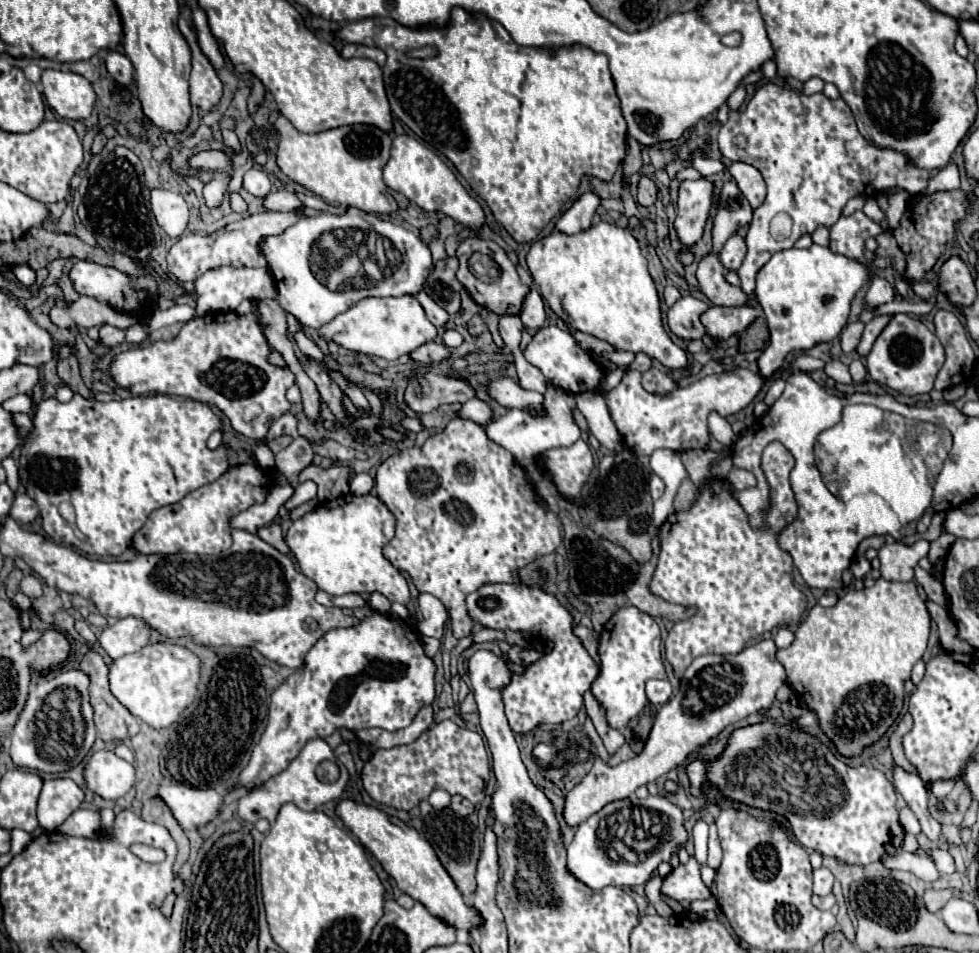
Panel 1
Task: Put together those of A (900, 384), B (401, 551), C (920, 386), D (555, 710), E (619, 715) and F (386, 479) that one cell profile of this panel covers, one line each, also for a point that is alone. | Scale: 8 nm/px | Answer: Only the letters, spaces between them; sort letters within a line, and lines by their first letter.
A C
B F
D
E

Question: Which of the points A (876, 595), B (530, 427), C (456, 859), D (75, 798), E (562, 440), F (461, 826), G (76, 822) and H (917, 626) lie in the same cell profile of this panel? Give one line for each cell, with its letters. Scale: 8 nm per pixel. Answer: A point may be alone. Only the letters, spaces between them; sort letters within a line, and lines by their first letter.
A H
B E
C F
D
G

